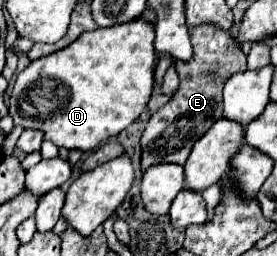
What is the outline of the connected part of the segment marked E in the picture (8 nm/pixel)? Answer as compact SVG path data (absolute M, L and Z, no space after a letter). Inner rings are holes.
M202 23L198 27L190 27L190 39L194 47L192 59L172 59L180 77L180 89L150 117L142 133L142 169L148 169L154 163L184 165L196 139L200 139L200 135L204 135L204 131L208 131L208 127L222 117L224 83L234 73L246 71L246 55L230 29L216 27L214 23Z

